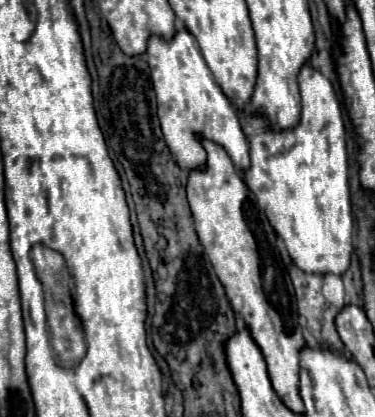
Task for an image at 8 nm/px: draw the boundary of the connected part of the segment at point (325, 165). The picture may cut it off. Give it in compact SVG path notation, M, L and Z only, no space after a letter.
M305 65L299 73L299 87L303 113L297 127L275 133L265 117L241 119L251 143L251 167L245 171L245 183L301 271L343 275L353 253L345 123L333 85L319 71Z

